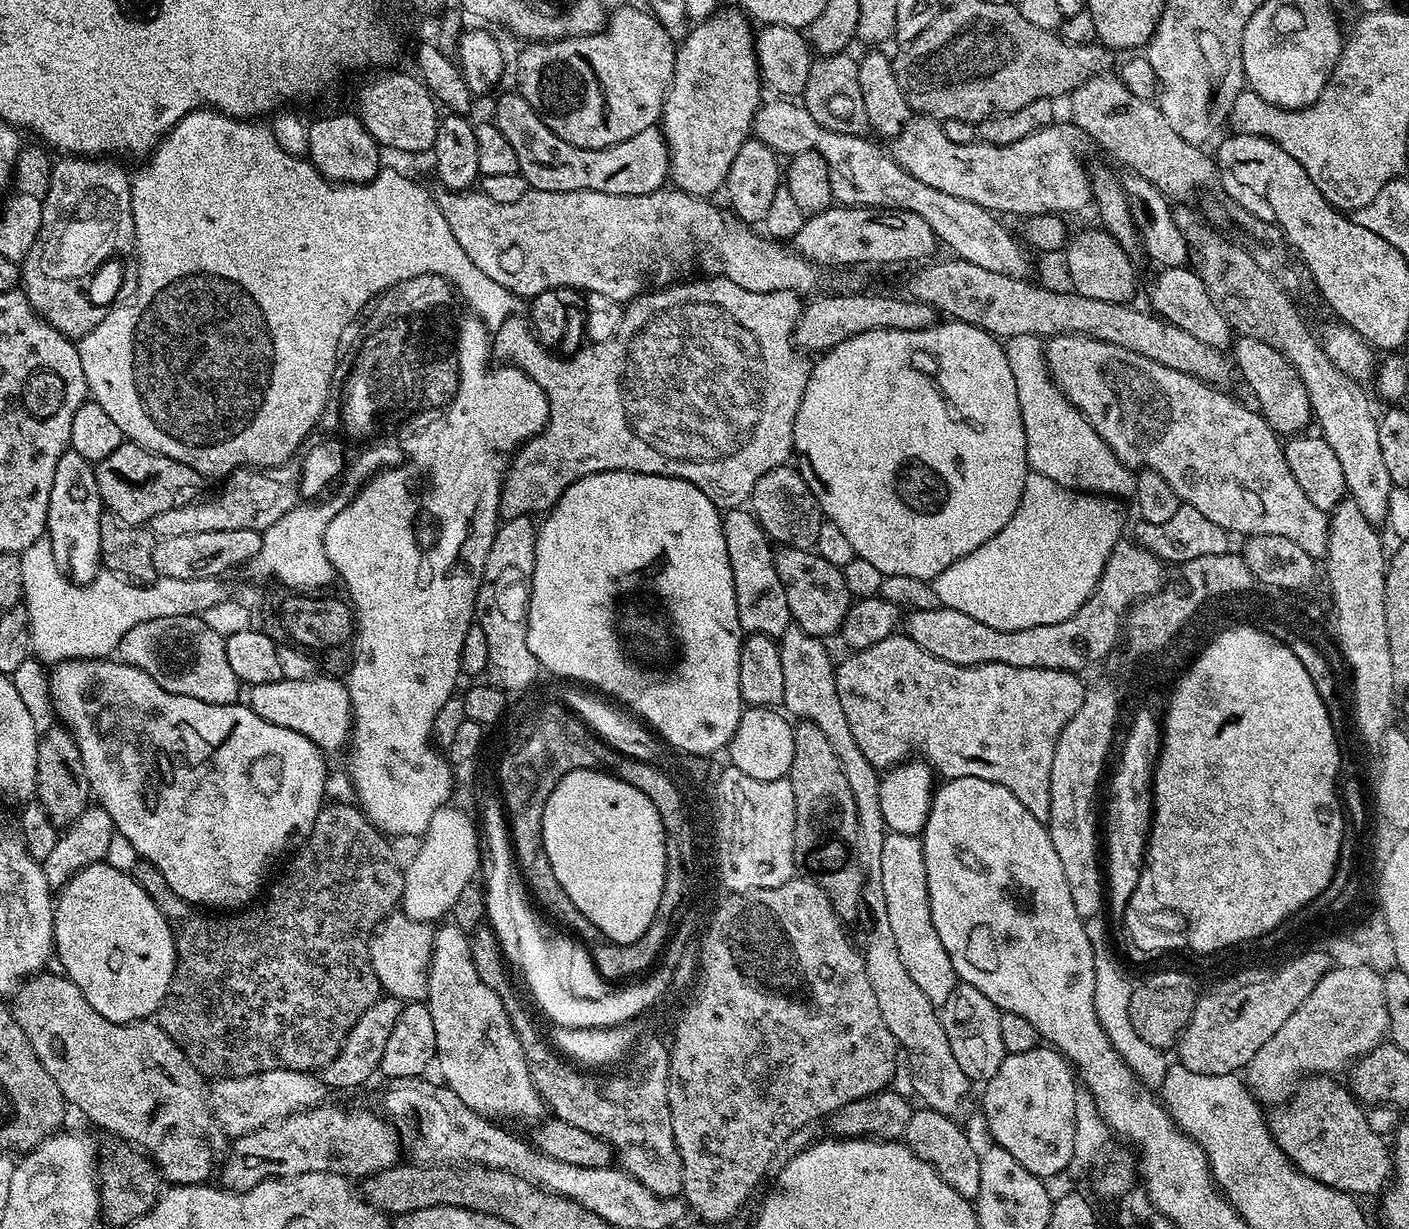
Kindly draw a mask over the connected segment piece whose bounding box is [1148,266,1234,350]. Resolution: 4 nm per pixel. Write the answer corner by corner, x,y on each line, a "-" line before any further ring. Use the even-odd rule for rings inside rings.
1185,266
1157,271
1156,281
1148,288
1151,311
1161,320
1168,320
1174,326
1186,330
1186,334
1194,334
1198,342
1206,342
1206,346
1221,350
1227,349
1234,340
1230,322
1226,320
1214,298
1210,298
1210,290
1206,290
1199,271
1192,269
1191,272
1190,269
1191,267

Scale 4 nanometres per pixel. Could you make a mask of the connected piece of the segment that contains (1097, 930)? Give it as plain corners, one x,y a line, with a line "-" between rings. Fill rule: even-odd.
1100,918
1093,919
1088,924
1090,946
1094,946
1096,951
1094,954
1094,1010
1098,1014
1098,1022
1102,1022
1102,1030
1106,1030
1106,1034
1114,1046
1114,1050
1124,1059
1124,1065
1136,1075
1136,1079
1143,1087
1149,1090
1160,1090
1163,1086
1163,1079
1166,1078
1170,1060
1164,1057
1167,1055
1161,1049
1150,1046
1150,1042
1146,1042
1146,1038
1142,1038
1130,1022
1128,1007
1134,984
1133,981
1130,982
1124,977
1124,972
1120,969
1115,954
1108,949
1107,927
1109,928
1109,925

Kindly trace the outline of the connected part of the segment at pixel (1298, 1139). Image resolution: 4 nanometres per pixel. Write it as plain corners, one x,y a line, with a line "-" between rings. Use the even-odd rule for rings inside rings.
1309,1076
1296,1085
1294,1095
1282,1106
1271,1109
1267,1117
1268,1128
1273,1139
1289,1160
1303,1175
1324,1183
1338,1191
1351,1193
1356,1198
1383,1193
1392,1179
1392,1154
1390,1144
1383,1135
1370,1128
1368,1113
1347,1087
1332,1076

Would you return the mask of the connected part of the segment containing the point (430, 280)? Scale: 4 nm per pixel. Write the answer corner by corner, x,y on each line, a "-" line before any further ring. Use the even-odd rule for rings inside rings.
428,273
426,275
418,275
415,278
403,279
402,282
387,288
380,297
377,297
372,302
370,306
373,311
372,316
365,320
359,320
356,316
351,320
350,325
346,326
346,332
342,332
341,337
338,338
338,347
335,350
336,365
332,375
332,392
339,394
343,391
344,383
347,382
348,375
351,372
351,364
354,362
358,350
360,350
360,338
362,336
372,332
382,322
390,324
398,319
409,319
421,315
422,313
420,312
424,310
436,307
438,309
444,308
448,302
448,289
451,287
451,281
445,279
444,276

